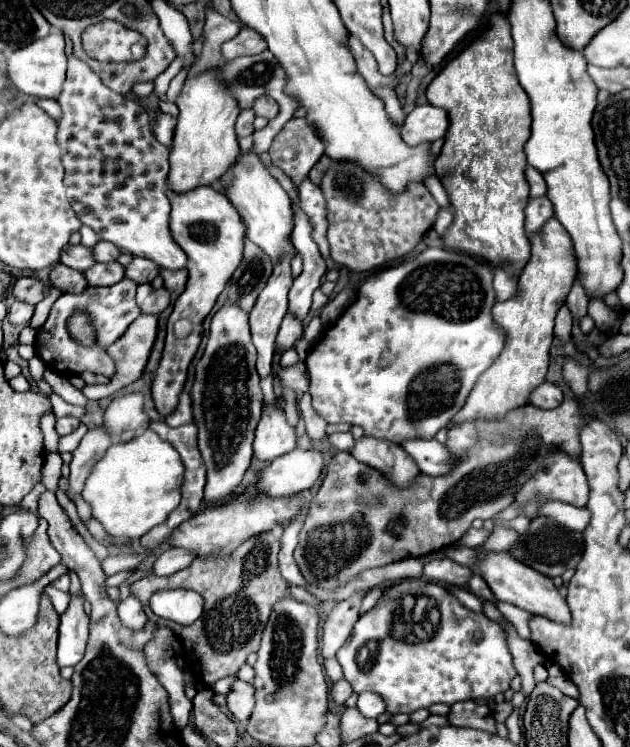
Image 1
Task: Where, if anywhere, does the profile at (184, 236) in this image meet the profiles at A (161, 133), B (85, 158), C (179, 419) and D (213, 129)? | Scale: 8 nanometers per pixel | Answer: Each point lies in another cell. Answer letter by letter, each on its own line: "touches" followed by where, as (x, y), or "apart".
A: apart
B: touches (171, 231)
C: touches (176, 406)
D: touches (190, 190)

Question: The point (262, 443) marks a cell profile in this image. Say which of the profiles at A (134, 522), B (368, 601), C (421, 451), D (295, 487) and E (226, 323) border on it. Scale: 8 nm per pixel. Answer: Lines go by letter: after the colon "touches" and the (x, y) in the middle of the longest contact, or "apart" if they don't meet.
A: apart
B: apart
C: apart
D: touches (283, 455)
E: touches (255, 431)

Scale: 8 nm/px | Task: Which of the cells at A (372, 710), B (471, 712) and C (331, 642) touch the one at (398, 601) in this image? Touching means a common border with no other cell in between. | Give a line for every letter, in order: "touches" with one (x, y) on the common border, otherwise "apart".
A: touches (378, 695)
B: touches (463, 700)
C: touches (348, 636)

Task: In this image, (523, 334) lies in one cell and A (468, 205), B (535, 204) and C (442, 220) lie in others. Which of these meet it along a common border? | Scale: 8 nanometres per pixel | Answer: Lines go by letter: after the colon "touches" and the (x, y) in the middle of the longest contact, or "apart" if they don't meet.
A: touches (529, 255)
B: touches (542, 227)
C: apart

